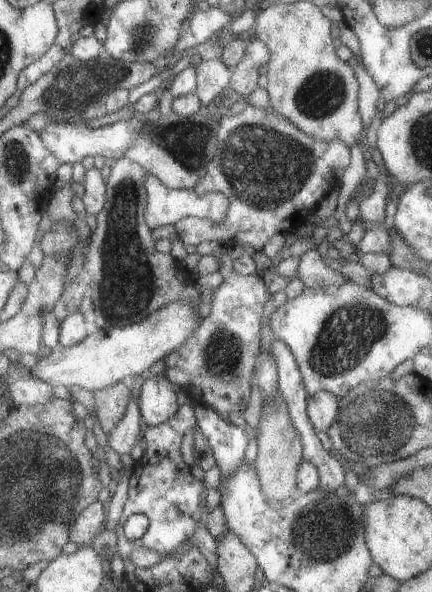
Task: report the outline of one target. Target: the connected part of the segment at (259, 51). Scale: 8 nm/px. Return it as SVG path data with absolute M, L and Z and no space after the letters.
M256 38L256 40L248 46L246 58L240 62L238 68L234 68L232 84L230 84L232 90L238 92L244 100L248 100L248 96L258 90L258 78L260 78L258 68L260 68L262 64L270 64L270 58L272 58L270 48Z

